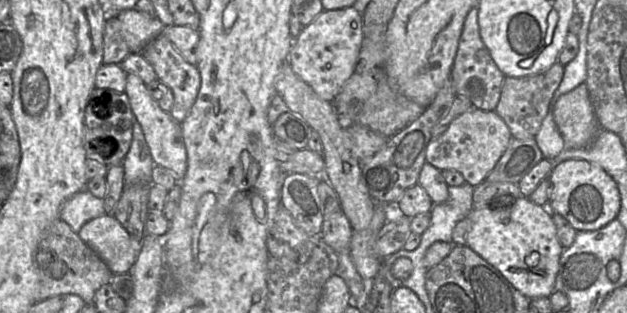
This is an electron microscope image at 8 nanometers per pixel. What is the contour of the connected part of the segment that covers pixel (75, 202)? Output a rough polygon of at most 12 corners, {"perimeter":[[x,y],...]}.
{"perimeter":[[82,190],[63,204],[60,219],[78,234],[104,214],[104,200]]}

